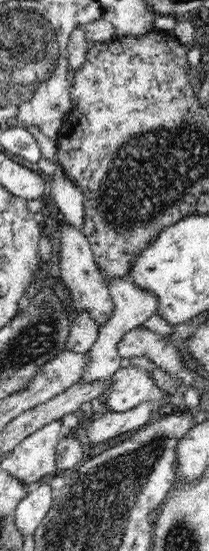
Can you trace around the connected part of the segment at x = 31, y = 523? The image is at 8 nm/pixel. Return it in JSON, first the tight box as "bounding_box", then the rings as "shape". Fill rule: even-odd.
{"bounding_box":[16,482,56,535],"shape":[[[39,482],[32,486],[26,497],[18,503],[16,525],[24,535],[32,535],[50,512],[56,491],[50,482]]]}

